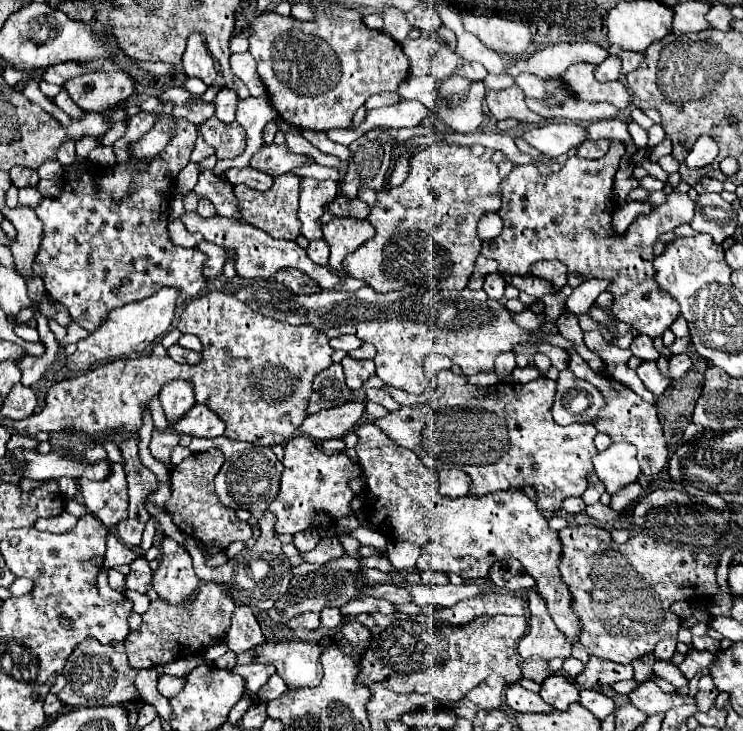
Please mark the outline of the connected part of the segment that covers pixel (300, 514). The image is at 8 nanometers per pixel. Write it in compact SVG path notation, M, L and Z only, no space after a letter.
M293 437L289 443L285 443L285 459L283 459L283 475L281 475L281 489L275 501L271 503L271 511L275 513L275 531L277 533L291 533L305 531L311 527L313 517L317 511L327 513L333 521L341 517L353 515L351 501L355 493L349 487L349 481L361 477L359 463L353 463L345 453L327 455L321 449L317 449L317 443L311 437Z

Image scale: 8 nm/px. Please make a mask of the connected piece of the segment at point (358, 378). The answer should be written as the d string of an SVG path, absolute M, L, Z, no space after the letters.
M347 355L341 361L341 365L343 365L343 371L345 371L345 381L347 381L349 389L359 389L367 377L375 375L373 361L357 361L357 359Z

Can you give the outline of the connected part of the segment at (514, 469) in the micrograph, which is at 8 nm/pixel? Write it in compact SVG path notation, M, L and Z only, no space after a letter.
M443 369L435 377L433 399L415 409L415 417L407 415L401 407L375 419L375 425L399 447L413 451L431 469L459 469L471 477L471 497L483 497L493 491L525 489L527 485L537 493L537 507L559 509L565 497L581 497L587 489L587 473L593 471L593 455L597 447L593 443L597 429L591 423L573 423L561 427L551 417L551 405L555 397L555 381L539 377L525 385L521 383L497 383L493 387L475 387L465 377L455 375L451 369Z

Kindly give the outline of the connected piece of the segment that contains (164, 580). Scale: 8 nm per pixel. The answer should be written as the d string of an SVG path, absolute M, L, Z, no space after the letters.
M163 537L161 541L161 563L153 573L153 587L159 597L169 603L185 603L195 595L199 587L199 577L193 571L189 553L171 537Z

